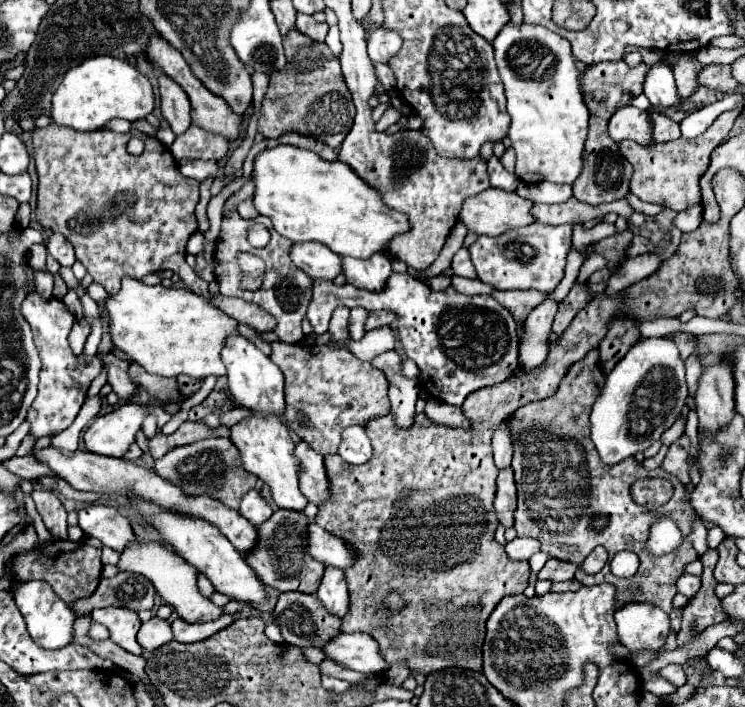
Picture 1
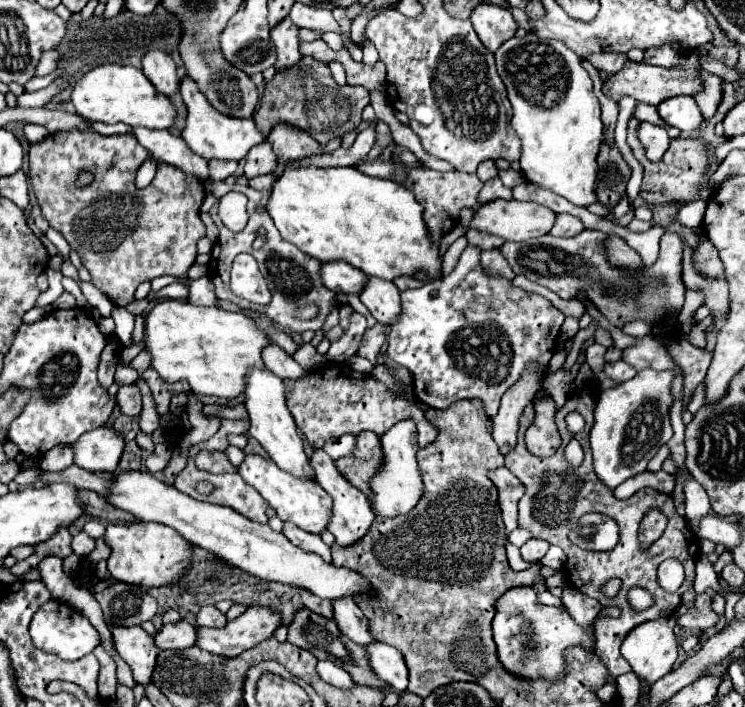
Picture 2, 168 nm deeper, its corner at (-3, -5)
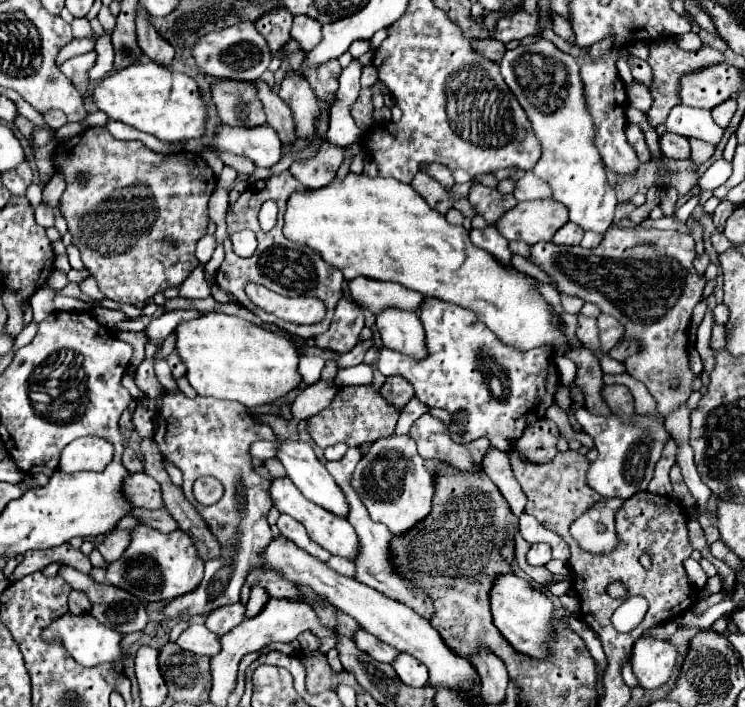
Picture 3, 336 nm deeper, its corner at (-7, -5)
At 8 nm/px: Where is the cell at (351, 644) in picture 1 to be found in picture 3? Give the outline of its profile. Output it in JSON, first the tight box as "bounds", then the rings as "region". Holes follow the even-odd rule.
{"bounds":[394,655,428,687],"region":[[[398,655],[398,659],[394,661],[394,669],[396,669],[398,677],[402,679],[402,683],[406,683],[408,687],[426,687],[428,685],[426,667],[410,655]]]}

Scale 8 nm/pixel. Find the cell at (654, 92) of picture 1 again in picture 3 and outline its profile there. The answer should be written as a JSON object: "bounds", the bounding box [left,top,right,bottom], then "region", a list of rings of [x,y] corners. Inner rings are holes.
{"bounds":[666,105,724,145],"region":[[[676,105],[670,111],[668,121],[666,121],[666,131],[682,135],[682,137],[702,139],[712,145],[718,145],[724,135],[724,129],[712,121],[710,111],[694,109],[686,105]]]}

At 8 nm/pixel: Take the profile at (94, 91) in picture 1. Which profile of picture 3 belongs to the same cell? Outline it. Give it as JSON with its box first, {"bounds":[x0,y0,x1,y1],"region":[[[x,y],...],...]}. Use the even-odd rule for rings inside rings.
{"bounds":[92,61,208,143],"region":[[[152,61],[134,63],[122,71],[110,73],[94,87],[92,99],[110,119],[122,121],[168,143],[200,139],[206,131],[208,103],[202,99],[196,81],[186,73],[172,71]]]}

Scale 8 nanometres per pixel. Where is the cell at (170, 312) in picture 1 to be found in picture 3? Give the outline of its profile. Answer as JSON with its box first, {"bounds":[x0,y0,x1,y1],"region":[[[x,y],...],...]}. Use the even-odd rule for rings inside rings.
{"bounds":[176,313,302,407],"region":[[[208,313],[192,321],[182,321],[176,327],[176,335],[176,351],[188,367],[186,377],[198,395],[258,407],[288,395],[302,381],[296,345],[286,337],[240,317]]]}

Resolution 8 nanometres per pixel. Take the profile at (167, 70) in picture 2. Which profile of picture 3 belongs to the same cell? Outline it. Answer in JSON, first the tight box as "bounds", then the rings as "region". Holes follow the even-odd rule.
{"bounds":[136,7,174,65],"region":[[[138,7],[138,19],[136,19],[138,45],[140,45],[142,53],[146,53],[152,61],[168,65],[174,59],[174,47],[170,43],[166,43],[166,39],[162,39],[158,35],[158,31],[152,27],[148,17],[150,15],[146,15],[144,7]]]}

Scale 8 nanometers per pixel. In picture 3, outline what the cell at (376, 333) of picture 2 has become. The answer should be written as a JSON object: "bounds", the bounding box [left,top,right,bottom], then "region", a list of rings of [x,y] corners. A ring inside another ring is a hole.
{"bounds":[336,339,372,369],"region":[[[372,339],[362,341],[362,343],[358,343],[352,351],[338,355],[338,361],[336,361],[336,363],[338,363],[338,367],[340,367],[340,369],[344,369],[344,367],[354,367],[354,365],[360,365],[360,363],[362,363],[362,359],[364,359],[366,349],[370,349],[370,347],[372,347]]]}

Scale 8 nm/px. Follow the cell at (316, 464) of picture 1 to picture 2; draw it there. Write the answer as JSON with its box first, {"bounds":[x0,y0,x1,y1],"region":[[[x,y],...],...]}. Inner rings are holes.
{"bounds":[310,449,374,545],"region":[[[314,449],[312,457],[310,457],[310,467],[316,473],[318,483],[322,485],[322,489],[332,497],[334,505],[330,511],[330,523],[328,523],[328,531],[336,537],[336,543],[340,545],[350,545],[356,543],[360,537],[366,535],[370,523],[374,521],[374,513],[370,511],[370,503],[366,499],[366,495],[362,491],[358,491],[356,487],[352,487],[336,469],[334,459],[330,459],[322,449]]]}

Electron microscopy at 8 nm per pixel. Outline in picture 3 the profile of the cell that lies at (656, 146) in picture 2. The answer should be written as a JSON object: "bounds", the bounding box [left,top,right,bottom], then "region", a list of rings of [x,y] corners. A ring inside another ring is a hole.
{"bounds":[660,133,690,161],"region":[[[664,133],[660,137],[660,149],[668,159],[676,159],[676,161],[690,159],[690,141],[686,137]]]}

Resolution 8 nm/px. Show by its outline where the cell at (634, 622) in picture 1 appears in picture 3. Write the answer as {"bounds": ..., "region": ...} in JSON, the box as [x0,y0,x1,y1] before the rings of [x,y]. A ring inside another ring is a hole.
{"bounds":[632,637,676,689],"region":[[[640,637],[632,649],[632,671],[642,689],[656,689],[668,681],[676,663],[676,649],[670,641]]]}

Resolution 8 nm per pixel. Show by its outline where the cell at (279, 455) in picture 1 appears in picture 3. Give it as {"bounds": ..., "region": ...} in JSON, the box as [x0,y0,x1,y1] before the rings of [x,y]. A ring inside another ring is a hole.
{"bounds":[270,477,360,561],"region":[[[284,477],[284,479],[274,479],[270,493],[272,493],[274,507],[276,507],[280,513],[292,515],[298,523],[302,523],[314,543],[318,543],[318,545],[320,545],[322,549],[326,549],[330,555],[346,557],[346,559],[350,559],[350,561],[356,559],[356,551],[358,551],[360,543],[358,543],[358,535],[356,535],[354,527],[348,523],[348,519],[336,517],[336,515],[332,515],[330,511],[326,511],[326,509],[310,503],[288,477]]]}

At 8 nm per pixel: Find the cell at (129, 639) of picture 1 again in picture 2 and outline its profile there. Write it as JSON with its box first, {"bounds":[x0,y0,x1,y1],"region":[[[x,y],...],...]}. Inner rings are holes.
{"bounds":[110,627,158,683],"region":[[[110,627],[118,655],[130,665],[136,683],[148,683],[154,671],[158,647],[142,627]]]}

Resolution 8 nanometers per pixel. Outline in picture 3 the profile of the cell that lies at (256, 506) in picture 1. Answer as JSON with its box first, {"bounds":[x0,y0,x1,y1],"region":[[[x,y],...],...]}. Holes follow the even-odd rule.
{"bounds":[154,391,276,619],"region":[[[164,391],[164,397],[158,407],[158,431],[154,441],[166,463],[176,465],[184,475],[184,495],[196,511],[206,521],[206,527],[220,543],[220,557],[206,561],[206,573],[200,587],[188,595],[172,599],[162,613],[168,619],[180,615],[208,615],[210,611],[232,605],[240,601],[240,589],[246,583],[246,575],[254,567],[262,567],[262,551],[270,543],[272,533],[266,521],[268,511],[272,509],[270,499],[270,481],[264,479],[252,467],[250,445],[254,441],[276,441],[276,435],[270,425],[260,423],[242,403],[220,401],[214,397],[194,397],[188,399],[180,391]],[[210,475],[224,485],[224,497],[212,505],[200,505],[192,495],[192,485],[198,477]],[[240,549],[242,553],[236,553]]]}

